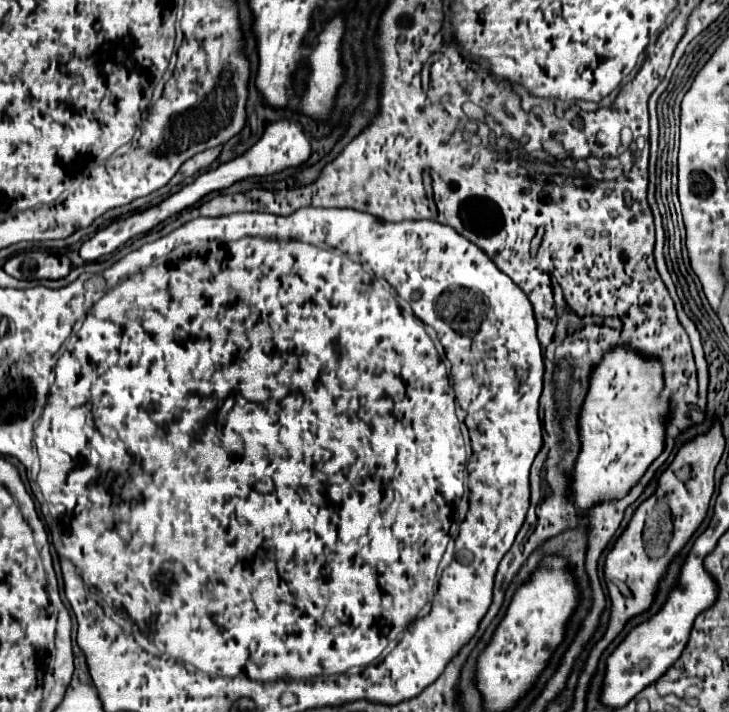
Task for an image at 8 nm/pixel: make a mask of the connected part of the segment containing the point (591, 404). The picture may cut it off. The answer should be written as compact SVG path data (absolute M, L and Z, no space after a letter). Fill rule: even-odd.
M625 346L605 354L591 374L591 388L579 422L581 452L571 480L579 508L591 508L591 504L611 496L623 496L643 476L647 466L663 452L667 412L669 396L663 390L657 360L643 360Z

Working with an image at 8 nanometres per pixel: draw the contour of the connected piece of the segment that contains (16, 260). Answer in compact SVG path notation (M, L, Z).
M21 252L11 256L3 264L3 270L21 280L59 280L69 274L71 262L67 256L55 256L49 252Z

